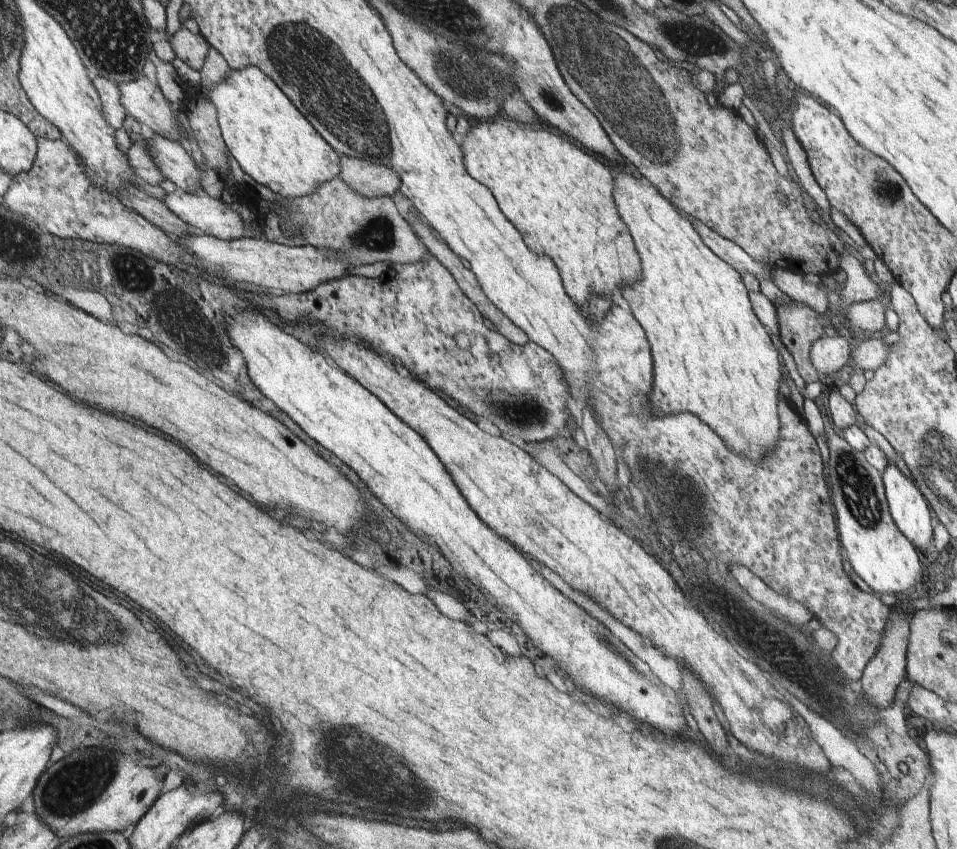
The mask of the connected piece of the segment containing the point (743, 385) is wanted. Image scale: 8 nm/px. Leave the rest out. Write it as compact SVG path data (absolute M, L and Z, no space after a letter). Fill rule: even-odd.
M622 156L612 167L612 172L616 172L615 203L619 215L631 229L643 262L643 275L638 283L625 285L620 290L651 343L655 378L650 392L651 412L656 417L692 413L716 431L730 450L748 461L758 461L775 448L782 427L782 421L778 420L779 406L776 406L782 378L781 354L756 318L738 270L716 256L704 244L692 222L643 178L634 164L625 163L625 159Z

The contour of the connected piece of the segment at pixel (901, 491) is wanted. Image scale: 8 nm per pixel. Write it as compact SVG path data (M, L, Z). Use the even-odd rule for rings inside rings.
M894 463L888 464L881 475L889 511L896 526L916 548L932 543L930 508L912 476L906 477Z

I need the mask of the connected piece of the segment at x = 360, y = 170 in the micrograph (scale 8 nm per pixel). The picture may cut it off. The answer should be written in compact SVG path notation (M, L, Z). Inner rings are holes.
M348 155L341 156L340 177L349 187L368 198L389 197L400 188L399 173L388 165L367 161Z

